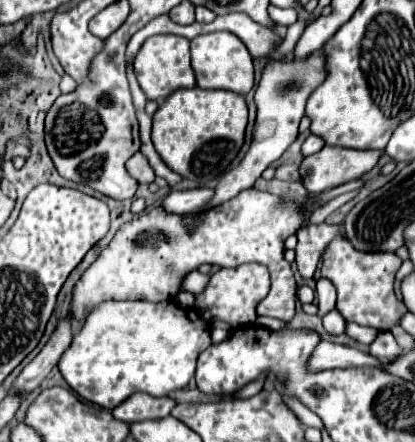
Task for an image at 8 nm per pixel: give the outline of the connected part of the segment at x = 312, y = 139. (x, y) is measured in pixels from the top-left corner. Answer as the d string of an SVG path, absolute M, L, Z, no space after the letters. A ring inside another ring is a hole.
M309 134L309 138L305 140L305 144L303 144L303 154L305 156L309 156L309 154L313 154L313 152L319 152L321 148L325 146L325 140L319 136L315 136L315 134Z

